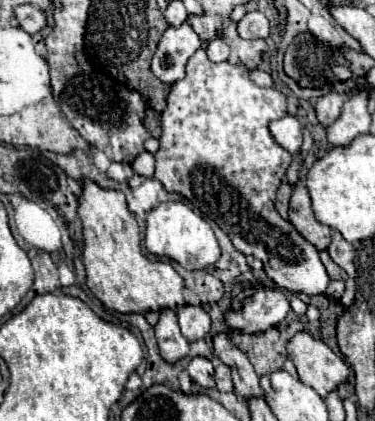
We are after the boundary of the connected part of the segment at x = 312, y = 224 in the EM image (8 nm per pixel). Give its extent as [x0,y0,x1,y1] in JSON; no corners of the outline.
[290,183,330,251]

